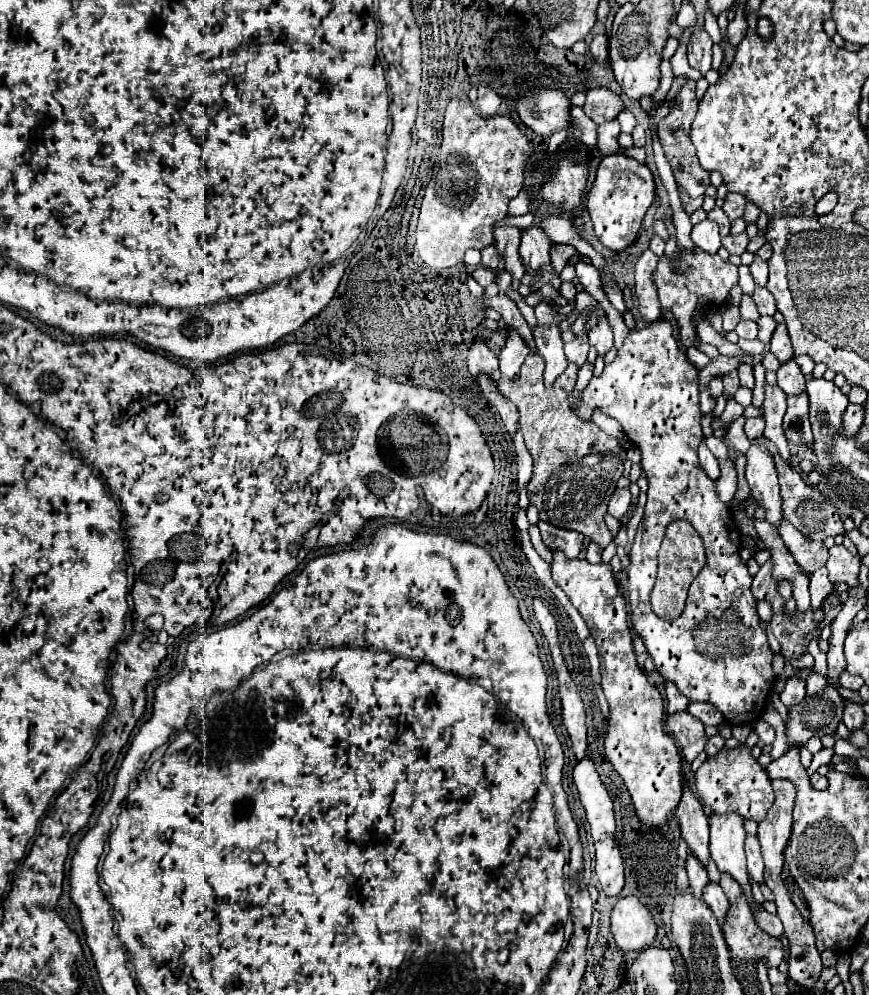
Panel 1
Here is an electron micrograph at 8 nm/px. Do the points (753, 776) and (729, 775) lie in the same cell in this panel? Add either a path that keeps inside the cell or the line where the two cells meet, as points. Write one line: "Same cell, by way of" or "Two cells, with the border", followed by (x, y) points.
Same cell, by way of (741, 773)

